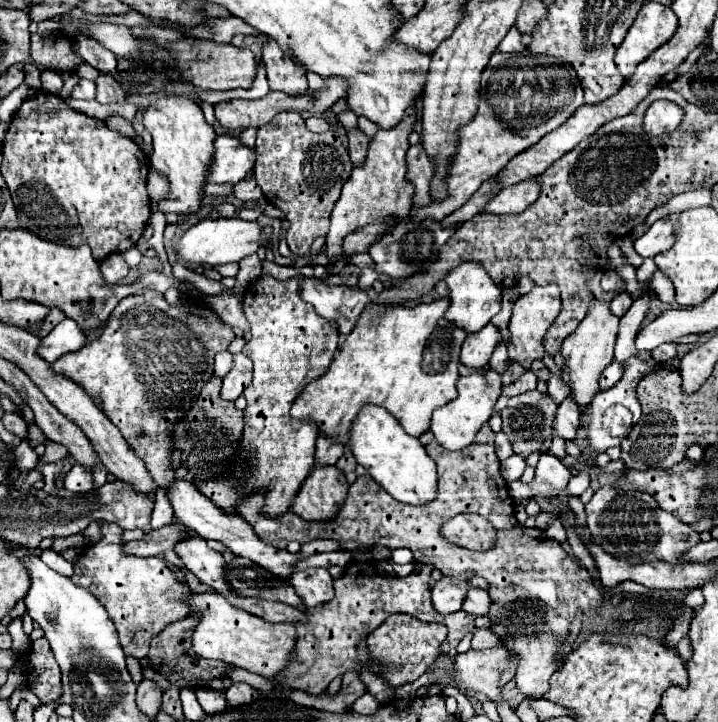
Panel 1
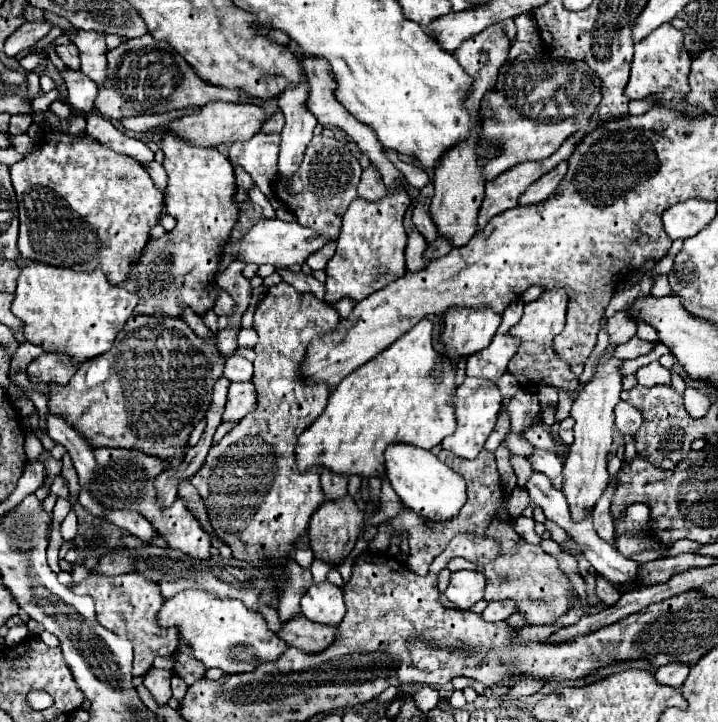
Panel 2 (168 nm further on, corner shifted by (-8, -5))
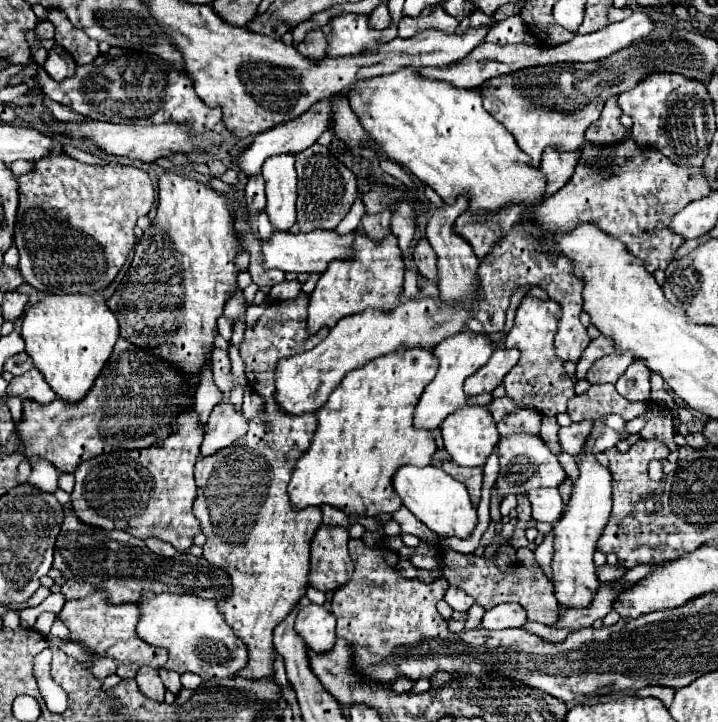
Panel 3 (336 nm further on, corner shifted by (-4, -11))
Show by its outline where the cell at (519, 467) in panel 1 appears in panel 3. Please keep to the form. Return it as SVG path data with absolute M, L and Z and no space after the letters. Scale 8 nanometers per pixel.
M554 487L532 489L532 491L528 491L528 495L530 495L530 503L532 503L532 517L536 521L544 521L544 523L554 525L554 521L558 521L560 513L562 513L562 511L554 511L556 501L562 499L558 489L554 489Z

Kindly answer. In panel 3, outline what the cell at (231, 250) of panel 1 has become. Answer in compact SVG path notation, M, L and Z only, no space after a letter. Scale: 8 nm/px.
M314 229L310 233L290 233L290 231L274 231L270 239L262 239L262 267L280 269L284 273L322 273L330 261L350 257L354 233L338 237L332 231Z

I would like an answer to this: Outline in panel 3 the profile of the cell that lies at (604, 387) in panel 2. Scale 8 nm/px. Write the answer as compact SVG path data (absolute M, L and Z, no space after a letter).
M598 417L592 421L592 431L584 441L584 449L580 453L582 461L578 463L580 475L572 483L572 493L568 499L568 507L564 517L556 523L554 527L554 557L552 557L552 571L554 571L554 589L556 589L556 599L560 605L566 607L582 607L590 605L594 587L598 587L598 577L596 577L596 567L592 561L592 555L596 551L596 541L602 535L602 529L610 517L612 509L612 475L608 467L600 465L596 461L596 453L592 453L592 447L596 439L602 435L606 423L604 417Z

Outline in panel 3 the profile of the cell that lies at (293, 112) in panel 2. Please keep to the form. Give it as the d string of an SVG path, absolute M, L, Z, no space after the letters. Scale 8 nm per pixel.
M282 153L270 157L262 167L266 181L266 213L278 231L288 231L296 223L296 155Z

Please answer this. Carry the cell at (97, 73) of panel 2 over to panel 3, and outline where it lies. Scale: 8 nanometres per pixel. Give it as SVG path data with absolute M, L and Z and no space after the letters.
M48 11L46 19L56 27L56 45L62 45L74 57L76 65L92 63L100 55L98 41L90 39L84 31L78 31L62 11Z

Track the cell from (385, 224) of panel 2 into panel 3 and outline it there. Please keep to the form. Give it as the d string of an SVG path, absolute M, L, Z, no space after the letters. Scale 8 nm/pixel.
M362 229L354 235L352 255L350 259L338 259L328 265L328 269L320 275L316 289L310 295L308 303L308 327L310 331L318 331L320 327L336 323L346 315L354 315L364 311L366 307L394 307L400 303L404 291L404 261L398 249L396 237L388 233L380 243L374 243Z

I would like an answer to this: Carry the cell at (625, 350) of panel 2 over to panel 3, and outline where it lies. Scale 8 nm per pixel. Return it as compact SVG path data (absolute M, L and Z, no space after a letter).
M614 351L614 353L598 359L590 367L586 379L590 383L616 383L632 361L634 361L634 355L630 351L624 351L624 353Z

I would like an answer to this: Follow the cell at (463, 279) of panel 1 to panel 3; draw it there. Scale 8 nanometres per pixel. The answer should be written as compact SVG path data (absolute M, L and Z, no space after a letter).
M460 331L456 335L446 337L442 343L438 343L434 347L434 355L440 359L440 369L436 377L428 383L428 387L424 389L418 401L418 407L414 413L414 425L420 429L436 429L446 419L446 415L454 413L460 405L464 405L466 403L466 395L462 391L464 379L474 371L478 371L490 359L492 351L494 351L494 343L490 335L474 333L474 331Z

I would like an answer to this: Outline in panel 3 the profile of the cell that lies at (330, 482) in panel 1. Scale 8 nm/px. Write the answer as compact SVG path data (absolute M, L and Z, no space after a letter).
M320 525L310 545L310 585L334 591L350 581L354 563L348 555L348 527Z

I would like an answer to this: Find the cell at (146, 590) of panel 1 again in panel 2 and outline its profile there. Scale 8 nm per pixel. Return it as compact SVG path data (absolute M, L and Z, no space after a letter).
M124 573L114 577L98 577L90 575L80 585L72 589L76 595L90 595L96 603L96 617L98 623L118 637L130 639L134 645L134 667L132 677L144 675L150 667L154 657L172 655L178 647L178 631L176 629L158 629L156 613L164 605L164 597L160 595L160 587L142 577L140 573Z

